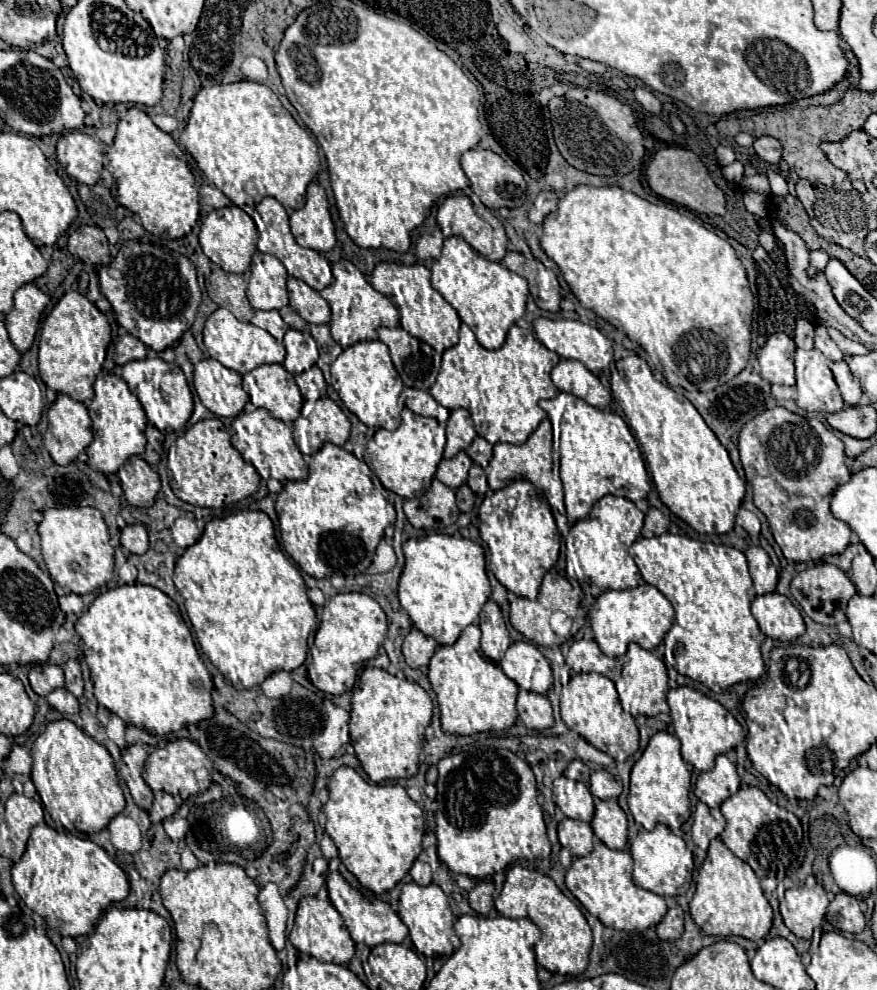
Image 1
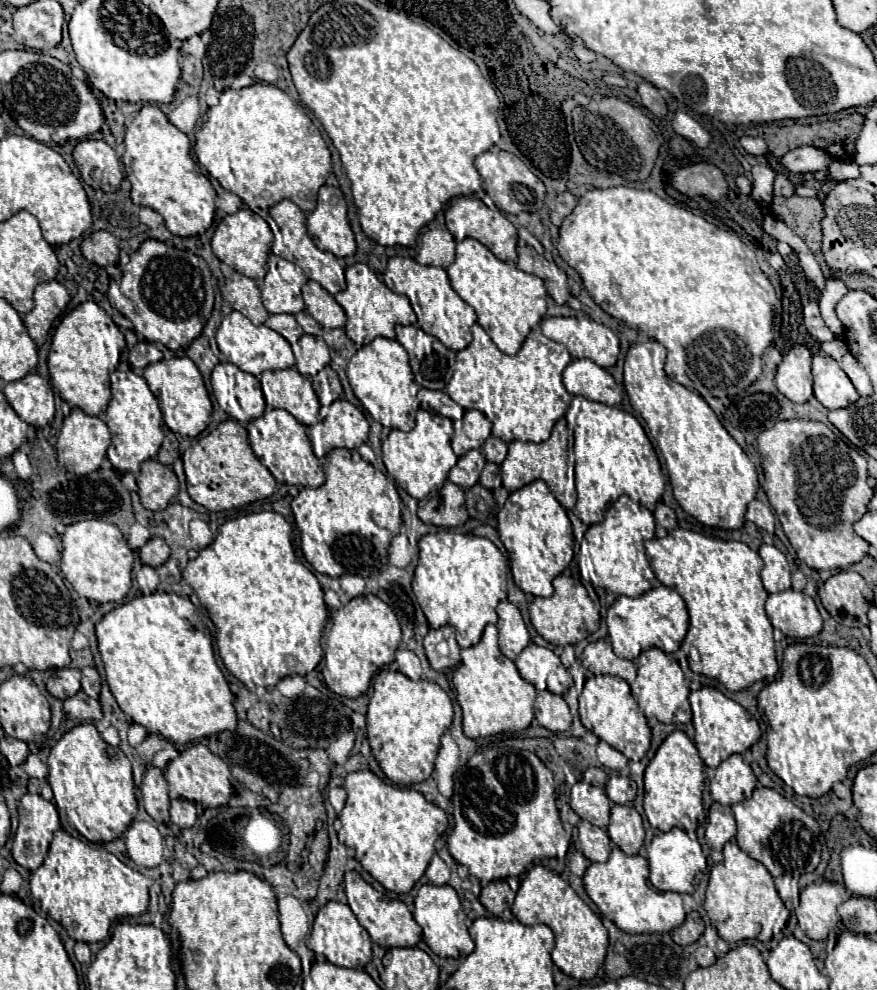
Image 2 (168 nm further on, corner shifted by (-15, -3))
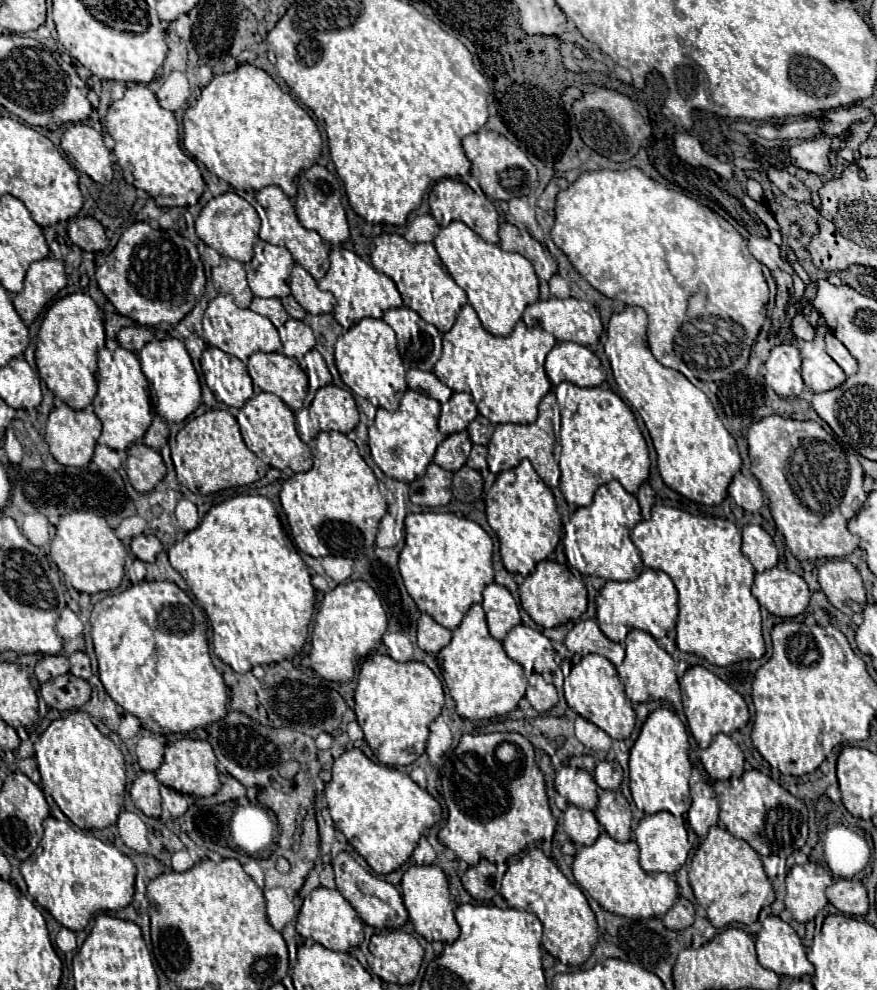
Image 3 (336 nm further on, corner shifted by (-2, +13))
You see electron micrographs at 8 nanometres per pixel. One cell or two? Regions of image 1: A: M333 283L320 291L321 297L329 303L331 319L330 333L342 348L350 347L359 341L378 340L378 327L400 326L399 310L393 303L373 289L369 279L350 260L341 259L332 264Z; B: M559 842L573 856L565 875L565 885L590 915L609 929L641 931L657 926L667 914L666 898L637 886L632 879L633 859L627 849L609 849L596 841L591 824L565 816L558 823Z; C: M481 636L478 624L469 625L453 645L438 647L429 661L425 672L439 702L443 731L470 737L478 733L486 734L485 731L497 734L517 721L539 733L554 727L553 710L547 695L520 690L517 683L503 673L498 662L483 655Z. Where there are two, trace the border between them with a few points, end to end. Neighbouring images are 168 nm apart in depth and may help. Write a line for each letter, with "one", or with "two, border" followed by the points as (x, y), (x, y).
A: one
B: two, border (595, 840), (593, 848), (588, 854), (574, 858)
C: two, border (520, 690), (515, 699), (518, 720)

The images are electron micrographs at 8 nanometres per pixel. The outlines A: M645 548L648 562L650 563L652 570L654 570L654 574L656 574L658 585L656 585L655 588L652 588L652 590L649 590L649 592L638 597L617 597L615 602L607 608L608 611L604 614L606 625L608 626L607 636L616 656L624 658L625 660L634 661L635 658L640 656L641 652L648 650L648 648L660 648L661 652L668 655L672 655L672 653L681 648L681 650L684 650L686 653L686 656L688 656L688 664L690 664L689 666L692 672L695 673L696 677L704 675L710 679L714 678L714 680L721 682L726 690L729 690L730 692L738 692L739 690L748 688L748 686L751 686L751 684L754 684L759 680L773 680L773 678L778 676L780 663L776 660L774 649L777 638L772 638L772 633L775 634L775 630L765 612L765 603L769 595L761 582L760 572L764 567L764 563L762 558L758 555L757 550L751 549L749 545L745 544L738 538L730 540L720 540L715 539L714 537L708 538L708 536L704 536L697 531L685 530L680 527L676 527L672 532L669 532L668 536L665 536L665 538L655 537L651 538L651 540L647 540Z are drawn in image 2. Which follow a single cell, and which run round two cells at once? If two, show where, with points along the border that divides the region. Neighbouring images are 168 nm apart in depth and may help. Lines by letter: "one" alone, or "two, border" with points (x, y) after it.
A: two, border (658, 584), (671, 587), (685, 603), (688, 629), (681, 647)

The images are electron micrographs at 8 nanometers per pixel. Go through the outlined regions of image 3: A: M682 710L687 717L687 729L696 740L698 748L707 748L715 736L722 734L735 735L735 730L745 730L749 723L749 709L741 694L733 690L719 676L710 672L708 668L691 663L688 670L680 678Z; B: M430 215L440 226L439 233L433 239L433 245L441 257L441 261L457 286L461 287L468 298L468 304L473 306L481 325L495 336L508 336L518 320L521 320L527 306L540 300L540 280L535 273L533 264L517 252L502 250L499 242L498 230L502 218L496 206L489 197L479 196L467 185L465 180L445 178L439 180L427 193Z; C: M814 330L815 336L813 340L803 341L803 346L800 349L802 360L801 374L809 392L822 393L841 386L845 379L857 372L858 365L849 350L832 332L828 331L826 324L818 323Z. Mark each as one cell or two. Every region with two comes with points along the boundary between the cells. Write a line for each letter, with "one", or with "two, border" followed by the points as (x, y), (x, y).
A: one
B: two, border (440, 227), (454, 220), (463, 221), (486, 241), (497, 244)
C: two, border (828, 331), (824, 335), (825, 351), (848, 376)

